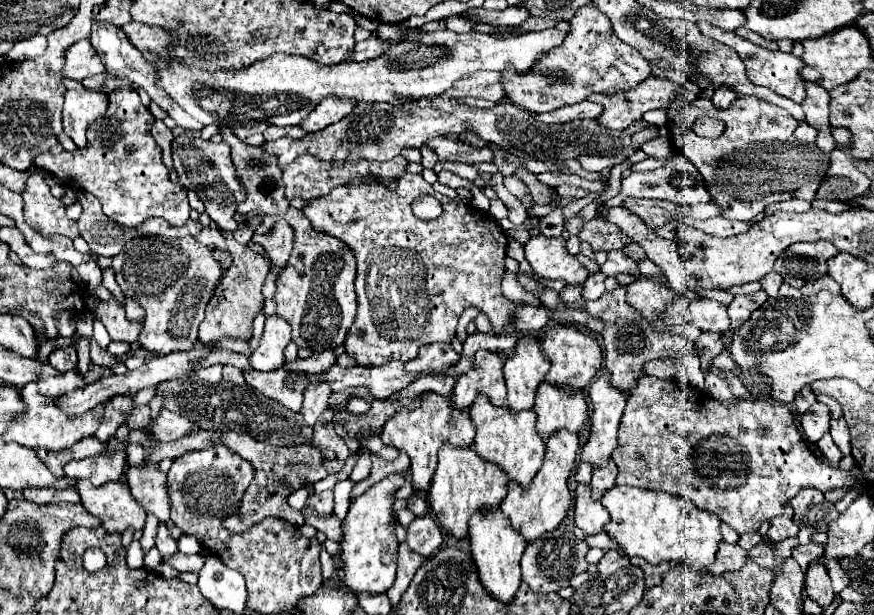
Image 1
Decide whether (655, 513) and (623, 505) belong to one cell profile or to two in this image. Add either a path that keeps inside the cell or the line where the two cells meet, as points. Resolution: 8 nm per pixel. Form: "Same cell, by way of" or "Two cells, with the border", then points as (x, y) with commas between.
Same cell, by way of (644, 508)

